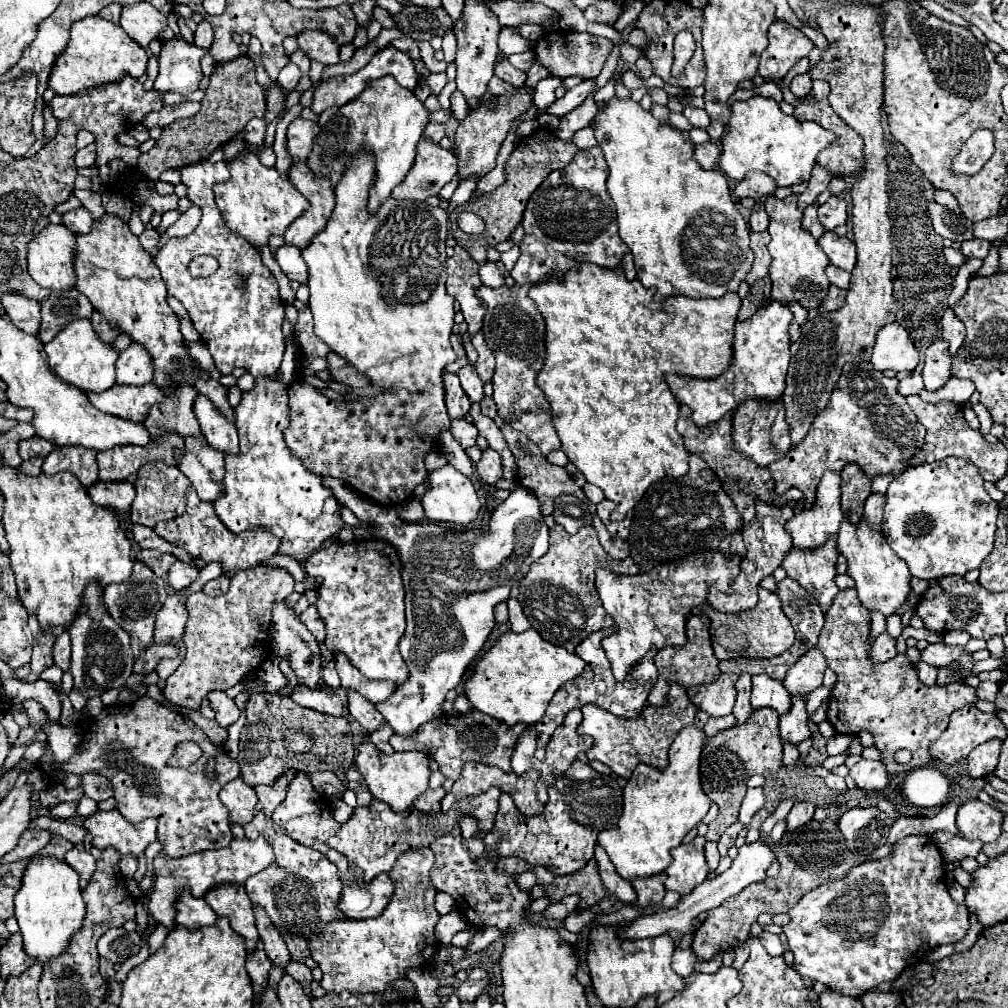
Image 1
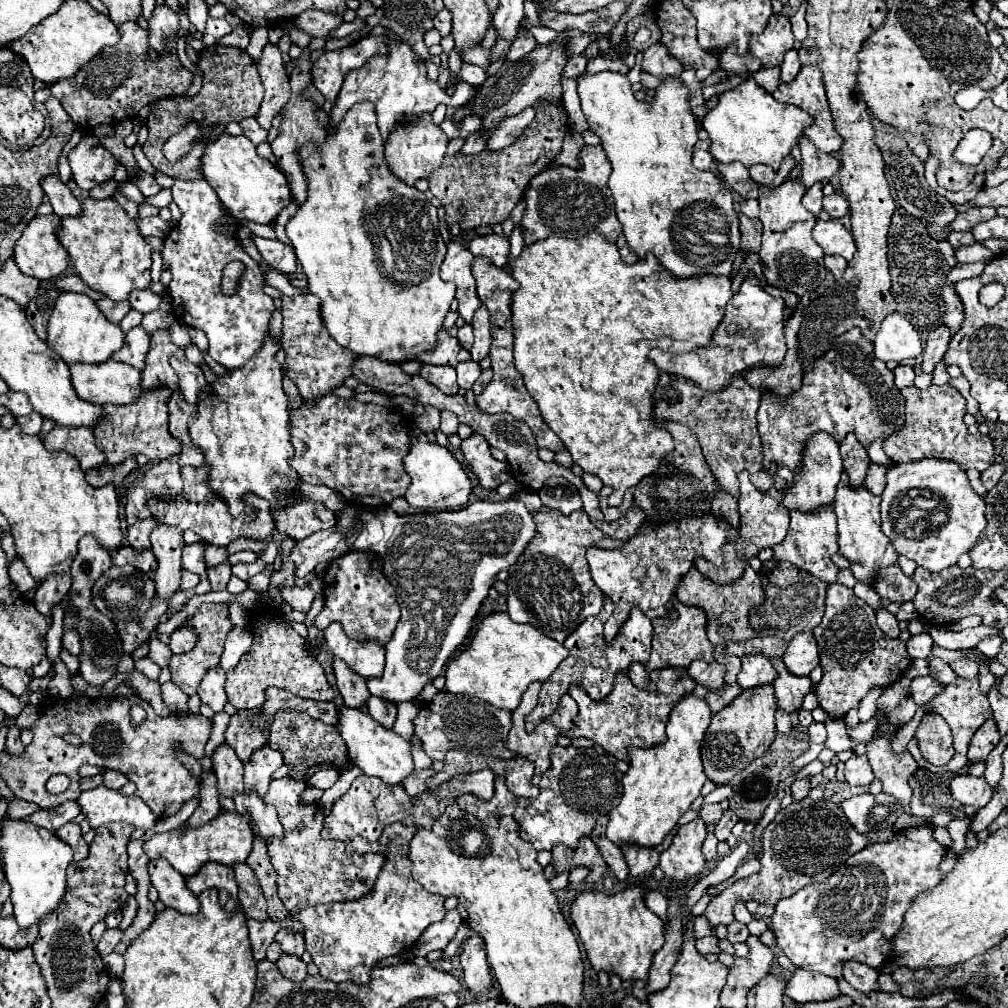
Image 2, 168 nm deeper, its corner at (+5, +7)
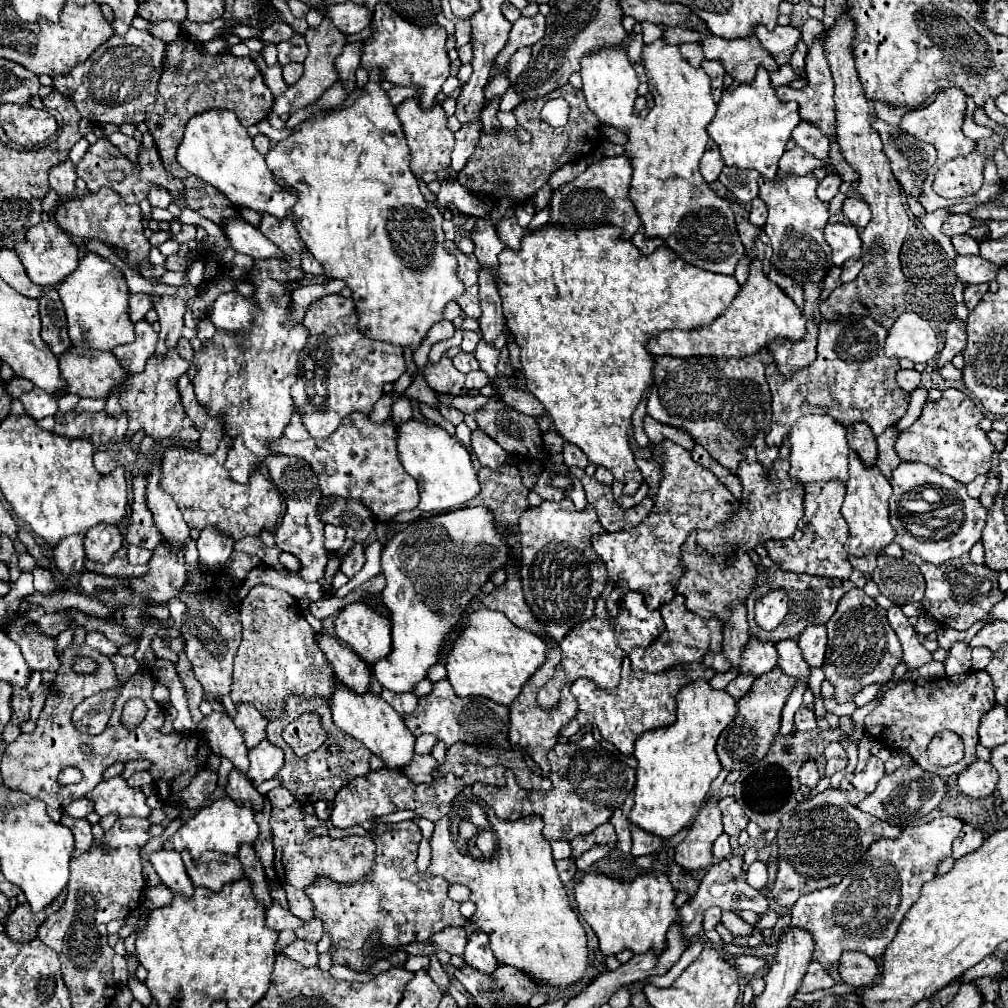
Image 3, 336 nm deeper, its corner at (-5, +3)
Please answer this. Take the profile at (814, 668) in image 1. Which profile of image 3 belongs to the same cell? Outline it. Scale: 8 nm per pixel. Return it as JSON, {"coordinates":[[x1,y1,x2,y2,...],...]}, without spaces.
{"coordinates":[[810,625,798,637,798,645,810,667,822,667,826,653,826,625]]}

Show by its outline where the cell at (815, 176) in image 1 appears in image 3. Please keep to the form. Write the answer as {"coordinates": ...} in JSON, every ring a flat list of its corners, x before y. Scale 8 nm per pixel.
{"coordinates":[[800,121,800,125,796,125,796,129,792,131,792,139,796,141,796,145,800,145,802,149,806,149,808,153,812,153,814,157,822,159,826,171,834,169,830,165,830,161,828,161,830,139,824,135,822,129,816,129,816,125,812,125,808,121]]}

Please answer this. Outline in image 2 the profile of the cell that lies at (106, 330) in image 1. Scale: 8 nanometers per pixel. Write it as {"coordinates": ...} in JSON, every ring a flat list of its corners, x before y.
{"coordinates":[[108,297,96,301,96,305,98,305,98,309,104,313,104,317,106,317,110,323,120,323,120,319,132,309,130,303,116,303,116,301,110,301]]}

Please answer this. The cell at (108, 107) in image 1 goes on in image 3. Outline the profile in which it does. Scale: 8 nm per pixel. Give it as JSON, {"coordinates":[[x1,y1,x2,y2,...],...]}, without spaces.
{"coordinates":[[130,27,124,37,112,35,88,61,76,65,68,77,54,77,54,89,68,95,76,109,92,123,132,123,138,125,146,117,146,107,156,101,156,85,162,73,166,43,154,39,148,31]]}

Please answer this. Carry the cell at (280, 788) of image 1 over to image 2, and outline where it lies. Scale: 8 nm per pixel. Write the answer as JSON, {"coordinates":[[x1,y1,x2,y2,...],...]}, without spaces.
{"coordinates":[[268,745,254,751,254,757,250,757,250,761,244,765,244,785,246,785,246,793,256,791,258,797,266,795,266,789,270,787,272,775,278,767,282,767,282,753,270,749]]}

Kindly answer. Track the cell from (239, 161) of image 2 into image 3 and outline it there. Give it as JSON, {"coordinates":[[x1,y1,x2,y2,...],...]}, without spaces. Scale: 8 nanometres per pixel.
{"coordinates":[[210,109,192,117,186,123,184,141,178,147,176,159,188,173,194,173,202,181,220,189,236,207,242,205,258,213,288,217,296,203,296,193,292,193,292,189,284,189,272,181,264,155,254,149,246,127,242,127,238,117,228,109]]}

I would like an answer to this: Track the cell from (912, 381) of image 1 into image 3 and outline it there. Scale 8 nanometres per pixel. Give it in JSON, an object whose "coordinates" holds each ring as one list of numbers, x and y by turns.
{"coordinates":[[900,369,898,373,896,373,896,381,898,381,898,385,904,389,904,391,914,391,918,385,920,385,920,373,916,371,916,369,908,369,908,371,904,371,904,369]]}

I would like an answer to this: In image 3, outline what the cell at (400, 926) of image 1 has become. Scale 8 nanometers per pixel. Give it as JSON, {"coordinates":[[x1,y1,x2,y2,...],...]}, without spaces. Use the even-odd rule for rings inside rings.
{"coordinates":[[372,819,372,823,374,829,370,829,370,833,376,843,376,859,368,873,370,877,352,885,340,885,328,877,318,877,306,889,306,895,314,903,314,915,322,919,324,931,330,933,332,945,336,947,336,951,332,951,332,961,348,965,354,971,366,971,376,957,388,957,398,945,426,941,440,929,464,927,466,923,460,915,460,905,448,897,448,883,432,875,424,875,422,879,416,869,418,843,422,839,418,825,414,821,378,823,378,819],[376,929,382,933,386,949,376,949,374,955,364,957,362,945]]}

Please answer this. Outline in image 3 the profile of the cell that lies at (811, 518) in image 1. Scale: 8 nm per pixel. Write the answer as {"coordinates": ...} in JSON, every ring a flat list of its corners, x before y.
{"coordinates":[[808,415,800,417,796,425,792,425,790,439,790,477,794,483,818,483,818,481,832,481,838,479,842,483,848,481,848,443,846,443,846,429,836,423,836,419,828,415]]}

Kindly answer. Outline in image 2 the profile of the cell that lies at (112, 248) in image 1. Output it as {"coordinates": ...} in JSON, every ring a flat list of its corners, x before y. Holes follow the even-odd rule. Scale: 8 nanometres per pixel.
{"coordinates":[[86,199,82,203,80,217,64,217,62,229,56,231,62,247,68,251,76,275,94,291,102,293,112,301,128,301,136,289,150,287,150,245,140,235,134,221,128,219,126,211,112,199],[64,227,70,231,64,233]]}

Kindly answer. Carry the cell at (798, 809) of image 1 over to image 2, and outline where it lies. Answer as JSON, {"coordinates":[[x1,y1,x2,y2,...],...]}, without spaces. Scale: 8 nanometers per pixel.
{"coordinates":[[808,779,794,781,794,783,792,783,792,797,794,797,794,801,806,799,808,793,810,793,810,783,808,783]]}

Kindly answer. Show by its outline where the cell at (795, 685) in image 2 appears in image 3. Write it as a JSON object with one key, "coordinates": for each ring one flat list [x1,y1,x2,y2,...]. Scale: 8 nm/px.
{"coordinates":[[784,639,784,641,776,643,776,649,778,649,778,667,780,667,786,675,792,675,792,677,796,677,798,681,806,681,806,683,808,683,810,669,808,669,808,663,804,661,804,657,802,657,802,653,800,653,798,641,794,641,794,639]]}

